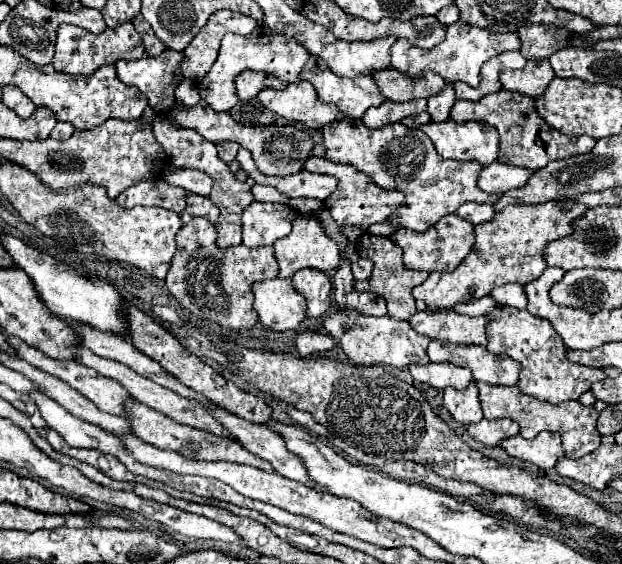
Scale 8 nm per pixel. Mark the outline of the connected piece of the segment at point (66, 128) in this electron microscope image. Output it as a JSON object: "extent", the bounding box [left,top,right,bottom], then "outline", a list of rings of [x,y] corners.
{"extent":[50,123,74,139],"outline":[[[58,123],[58,125],[52,129],[50,137],[52,137],[52,139],[68,139],[72,133],[74,133],[74,127],[72,127],[70,123]]]}

